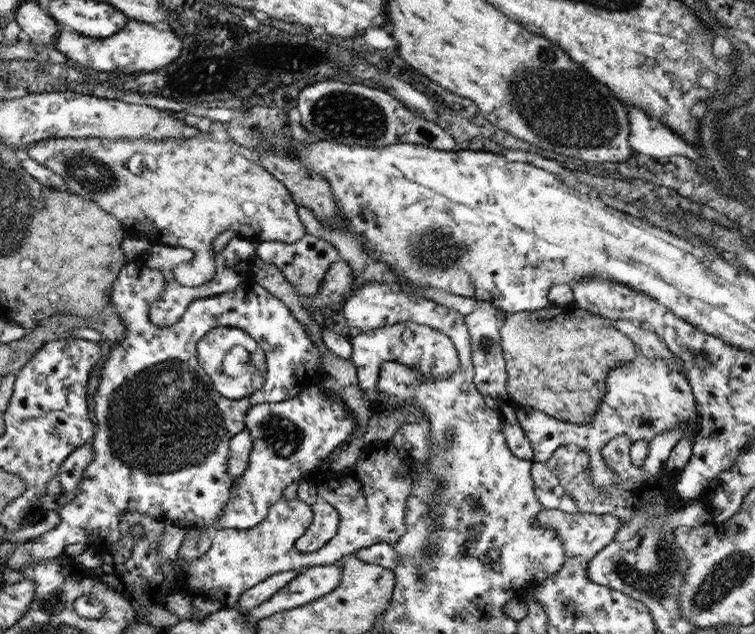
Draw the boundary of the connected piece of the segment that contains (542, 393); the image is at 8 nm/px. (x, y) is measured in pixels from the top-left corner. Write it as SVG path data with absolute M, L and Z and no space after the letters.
M566 304L556 308L546 307L540 312L520 311L509 313L500 330L503 357L508 374L507 390L518 406L542 410L566 424L586 426L600 409L606 393L608 372L616 365L627 364L636 357L635 344L628 335L610 323L610 319L600 317L582 309L576 304Z

